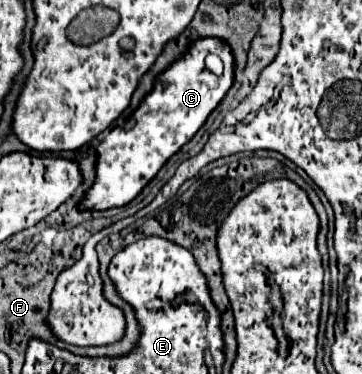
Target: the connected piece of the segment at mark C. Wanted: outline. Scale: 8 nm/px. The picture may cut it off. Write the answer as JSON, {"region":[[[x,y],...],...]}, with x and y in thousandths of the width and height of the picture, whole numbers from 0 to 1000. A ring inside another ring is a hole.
{"region":[[[580,99],[530,115],[519,142],[475,168],[475,179],[464,179],[464,190],[431,211],[420,249],[409,249],[370,297],[370,334],[359,345],[309,345],[271,388],[265,484],[238,532],[221,543],[221,559],[287,564],[359,543],[448,452],[448,441],[541,361],[575,307],[608,281],[646,222],[646,168],[646,142],[613,104]],[[580,142],[613,158],[613,201],[597,201],[569,179],[569,152]]]}

